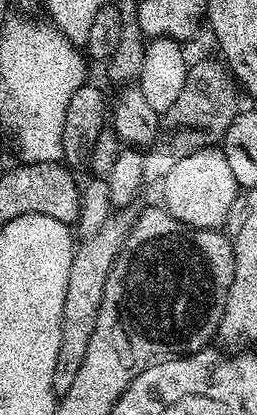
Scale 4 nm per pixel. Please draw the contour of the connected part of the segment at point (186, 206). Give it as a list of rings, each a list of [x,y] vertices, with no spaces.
[[[221,147],[196,150],[196,154],[188,154],[176,167],[160,182],[162,200],[167,212],[170,212],[178,221],[193,228],[219,229],[234,203],[239,203],[240,189],[232,169],[228,167],[228,158],[224,158]]]

